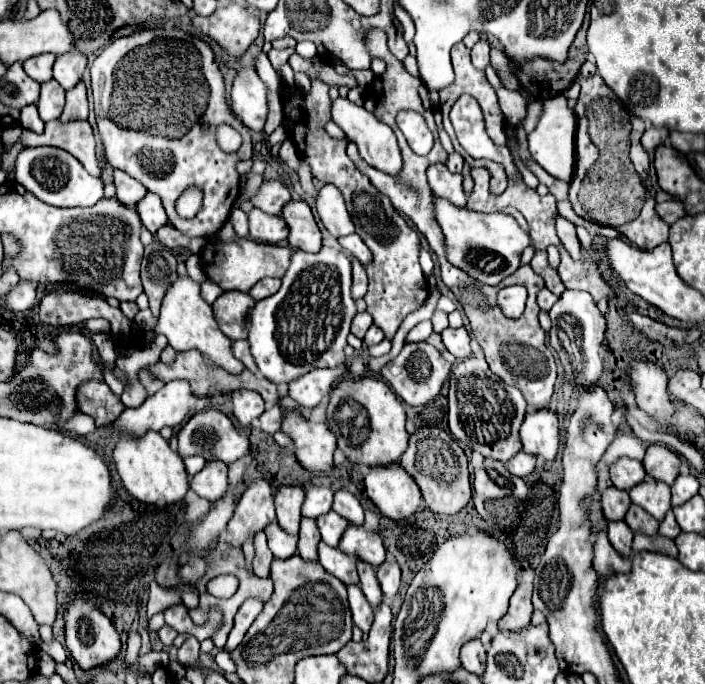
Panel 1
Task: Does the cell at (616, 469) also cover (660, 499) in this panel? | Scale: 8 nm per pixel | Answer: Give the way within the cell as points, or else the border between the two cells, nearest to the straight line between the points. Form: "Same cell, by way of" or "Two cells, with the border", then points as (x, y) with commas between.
Two cells, with the border (628, 491), (630, 490), (630, 488), (636, 486), (636, 484), (642, 482), (642, 480), (645, 480), (647, 477)

